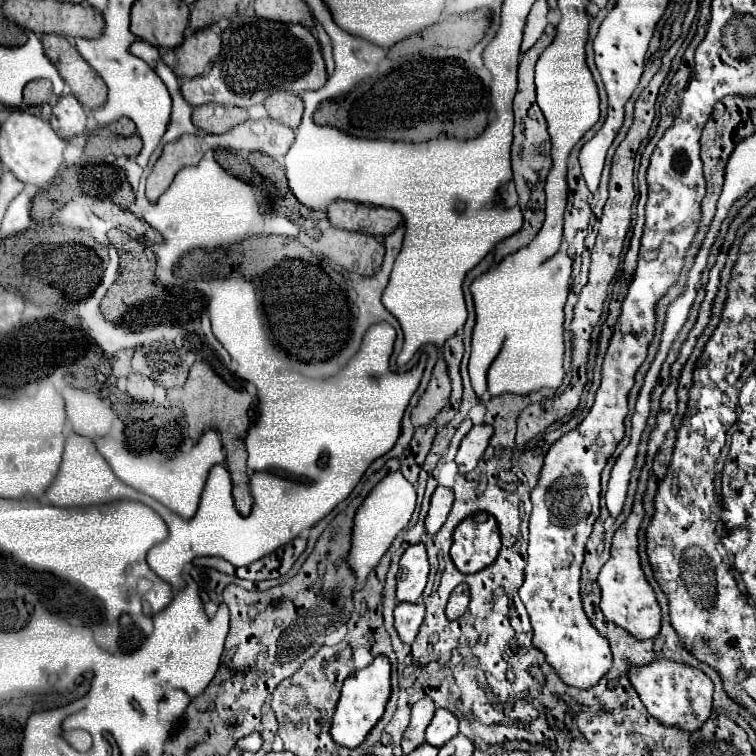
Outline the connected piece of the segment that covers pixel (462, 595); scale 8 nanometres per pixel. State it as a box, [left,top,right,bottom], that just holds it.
[447,584,469,620]

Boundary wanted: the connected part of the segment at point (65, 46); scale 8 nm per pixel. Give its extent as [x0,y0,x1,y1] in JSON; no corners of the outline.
[41,34,107,110]

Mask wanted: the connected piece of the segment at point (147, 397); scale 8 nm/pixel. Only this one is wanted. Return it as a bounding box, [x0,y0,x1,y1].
[127,374,155,402]

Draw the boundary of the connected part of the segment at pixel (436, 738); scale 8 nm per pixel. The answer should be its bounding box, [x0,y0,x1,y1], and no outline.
[427,708,459,748]

